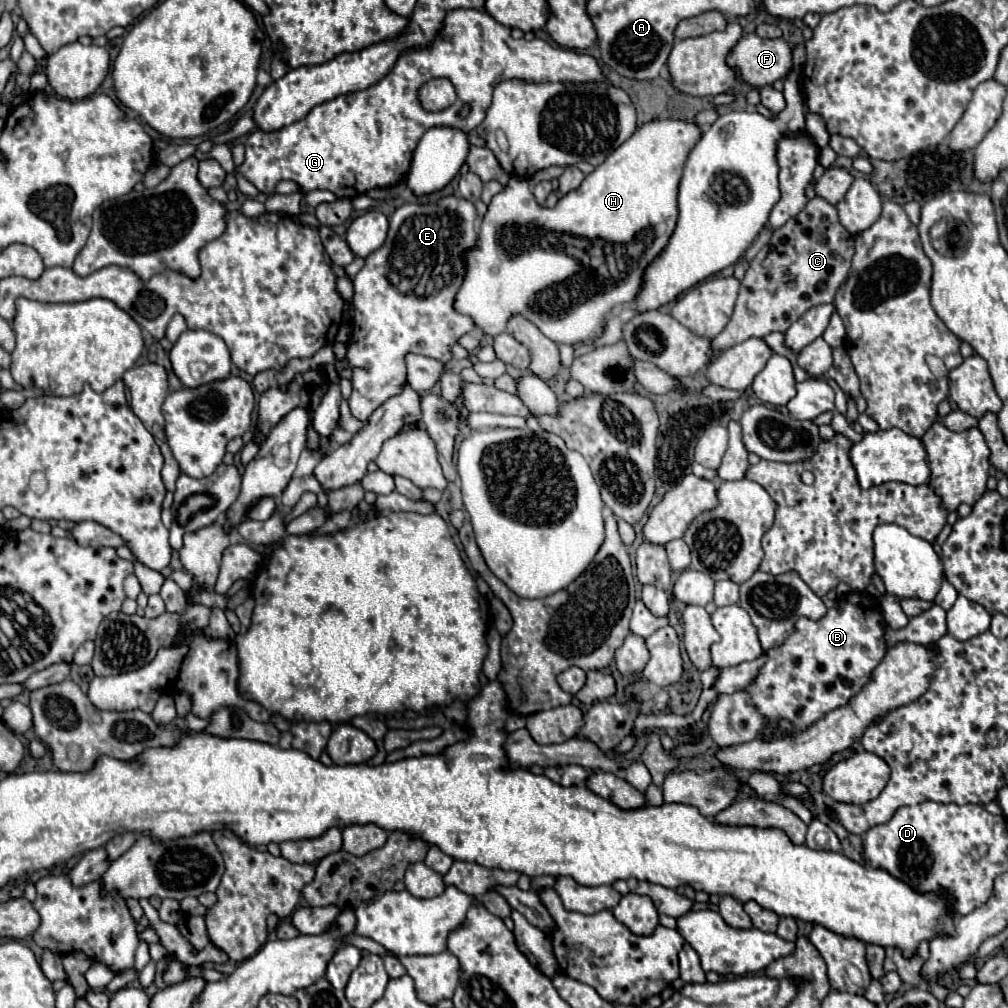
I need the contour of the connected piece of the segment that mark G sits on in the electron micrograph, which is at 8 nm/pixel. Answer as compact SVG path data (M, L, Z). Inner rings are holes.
M455 9L449 11L445 17L445 25L439 31L437 39L425 47L425 49L411 49L401 53L399 61L391 69L391 73L379 83L383 87L369 87L363 91L347 93L333 99L325 101L315 107L315 113L305 115L303 119L281 127L277 131L253 131L249 133L245 141L245 161L235 167L237 173L241 173L245 179L249 179L261 193L273 195L275 185L283 179L291 179L301 185L303 193L313 191L313 189L327 189L335 193L337 197L357 197L367 193L369 189L375 187L393 187L399 181L407 177L409 165L411 165L411 155L417 147L417 141L421 135L431 129L431 127L453 127L461 129L465 133L471 133L483 119L485 111L491 103L491 93L493 87L501 79L521 79L529 83L547 83L547 81L571 81L571 83L591 83L591 81L607 81L603 75L601 65L595 61L595 57L577 53L571 49L561 49L561 47L551 47L547 41L541 39L513 39L511 29L497 23L487 11L477 11L477 9ZM433 77L447 77L453 81L453 87L457 91L457 99L453 107L443 109L439 113L431 113L421 107L417 91L421 85L425 85ZM463 105L469 105L469 117L459 119L457 113Z

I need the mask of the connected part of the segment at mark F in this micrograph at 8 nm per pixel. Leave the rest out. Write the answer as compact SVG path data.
M757 33L743 35L731 51L727 63L739 71L739 79L765 87L777 79L785 79L791 71L791 45L779 39L761 39Z

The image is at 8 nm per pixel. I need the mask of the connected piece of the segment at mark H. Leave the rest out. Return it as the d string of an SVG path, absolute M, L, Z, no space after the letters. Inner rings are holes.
M649 121L619 145L583 183L563 195L555 207L537 205L527 193L527 181L511 177L505 189L493 195L477 233L477 245L465 253L465 277L455 297L455 309L473 319L485 335L505 331L509 317L523 315L555 343L575 345L599 337L605 317L615 305L633 303L643 287L643 273L667 247L677 225L677 187L689 151L701 133L687 121Z

